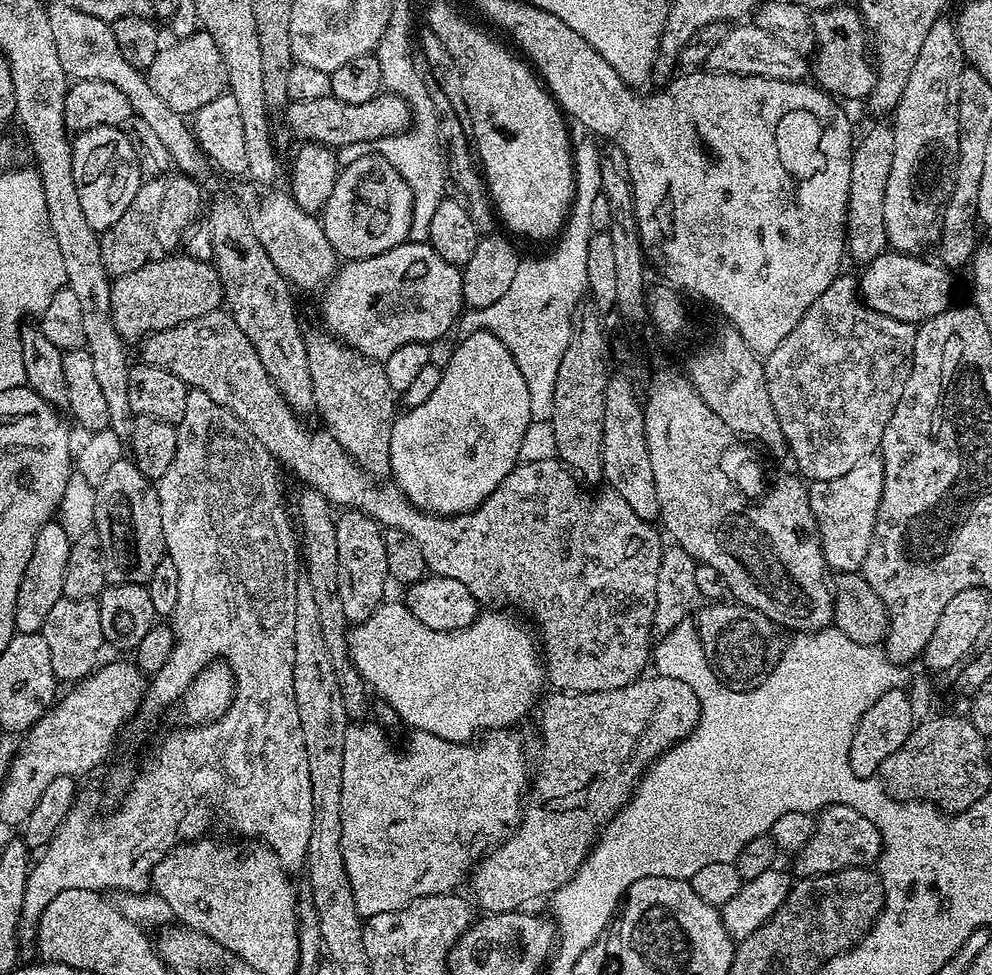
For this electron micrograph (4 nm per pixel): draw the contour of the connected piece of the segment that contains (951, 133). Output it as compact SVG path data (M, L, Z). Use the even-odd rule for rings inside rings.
M941 18L930 26L930 34L922 42L922 51L910 70L910 82L902 90L902 98L896 104L890 127L894 134L894 163L890 165L890 178L886 182L886 234L888 243L897 252L923 253L928 243L938 236L942 209L952 194L956 174L956 159L959 158L959 76L966 67L962 42L951 19Z

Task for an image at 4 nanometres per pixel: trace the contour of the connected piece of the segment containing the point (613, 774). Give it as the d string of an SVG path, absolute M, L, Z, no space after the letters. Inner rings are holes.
M645 675L618 690L556 690L551 693L553 696L545 695L539 701L544 757L540 760L540 769L537 772L535 769L534 779L530 784L530 797L520 817L520 825L507 840L495 845L470 873L471 899L477 905L480 903L485 913L514 912L521 906L528 906L531 900L536 900L539 896L548 898L558 891L582 866L598 829L627 803L636 781L648 767L650 756L636 751L639 748L653 748L653 753L659 754L673 744L679 744L695 730L700 717L700 700L694 690L690 690L686 682L678 682L678 678L651 675Z

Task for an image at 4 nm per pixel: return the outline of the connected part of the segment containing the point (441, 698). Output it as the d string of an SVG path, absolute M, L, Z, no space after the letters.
M385 602L377 608L374 614L370 614L370 618L366 618L364 624L357 624L349 631L348 653L352 659L352 665L358 670L358 674L364 680L365 685L375 695L377 692L380 695L379 699L383 703L390 705L401 721L405 720L409 724L409 729L417 732L429 732L438 738L450 741L452 744L462 744L471 741L473 739L471 736L476 736L479 732L492 732L495 728L508 728L511 724L518 723L531 708L533 711L537 707L538 701L545 691L545 689L543 690L543 688L546 688L544 662L541 649L538 647L537 637L531 631L528 633L515 620L515 618L517 619L515 615L512 615L513 617L508 615L512 614L504 610L484 610L477 616L474 623L462 630L457 632L439 632L438 630L430 630L430 626L422 626L422 622L418 618L414 618L414 614L410 614L408 607L402 602L396 602L396 604Z

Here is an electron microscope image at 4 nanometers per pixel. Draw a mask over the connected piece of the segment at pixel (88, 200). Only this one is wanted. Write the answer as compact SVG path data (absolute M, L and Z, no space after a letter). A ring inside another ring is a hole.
M119 127L86 128L80 137L72 140L72 173L74 186L78 186L78 202L86 213L86 222L97 234L102 234L134 202L142 183L142 173L134 150L127 144L126 134Z

